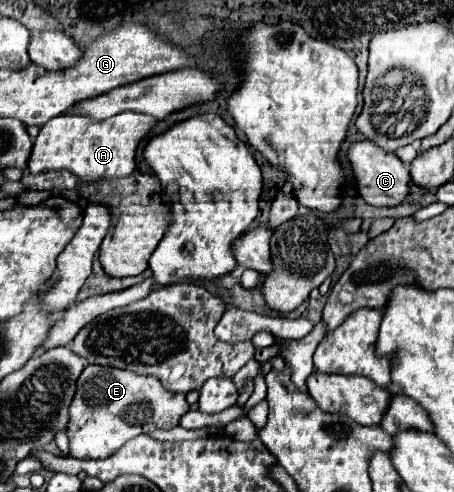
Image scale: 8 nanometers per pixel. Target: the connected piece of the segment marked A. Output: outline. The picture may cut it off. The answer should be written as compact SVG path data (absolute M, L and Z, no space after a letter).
M124 111L104 121L94 121L78 113L58 115L40 129L28 159L28 171L42 173L48 169L70 169L82 181L128 177L136 169L136 149L140 141L156 125L158 119L134 111Z

